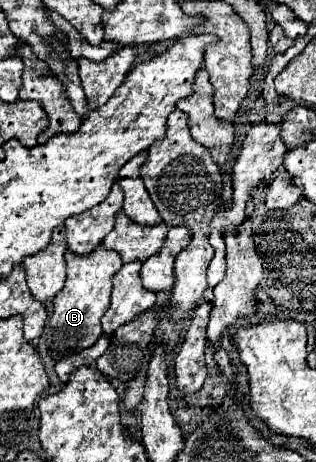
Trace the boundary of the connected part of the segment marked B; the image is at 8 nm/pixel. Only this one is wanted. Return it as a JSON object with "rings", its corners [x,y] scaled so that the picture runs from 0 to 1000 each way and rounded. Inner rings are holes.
{"rings":[[[304,535],[278,552],[228,552],[209,543],[209,617],[171,643],[171,677],[158,690],[152,716],[152,768],[171,781],[190,781],[203,768],[253,764],[291,751],[316,725],[316,686],[335,677],[348,660],[348,626],[354,626],[354,595],[386,578],[386,561],[367,543],[342,543]]]}

